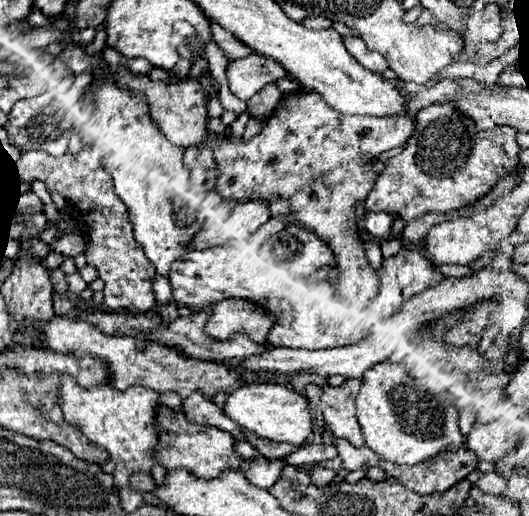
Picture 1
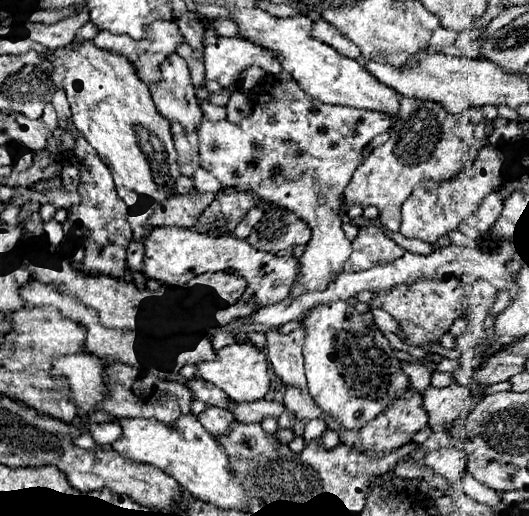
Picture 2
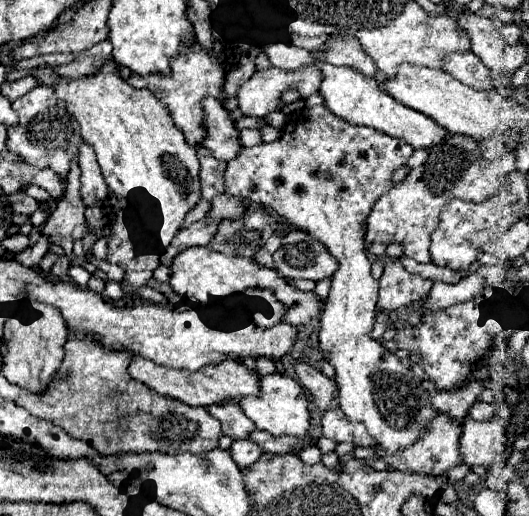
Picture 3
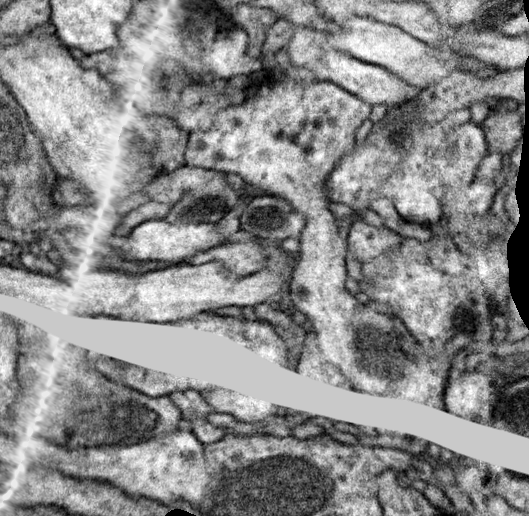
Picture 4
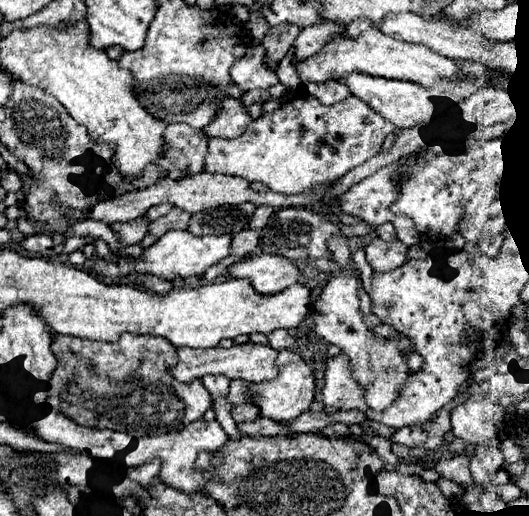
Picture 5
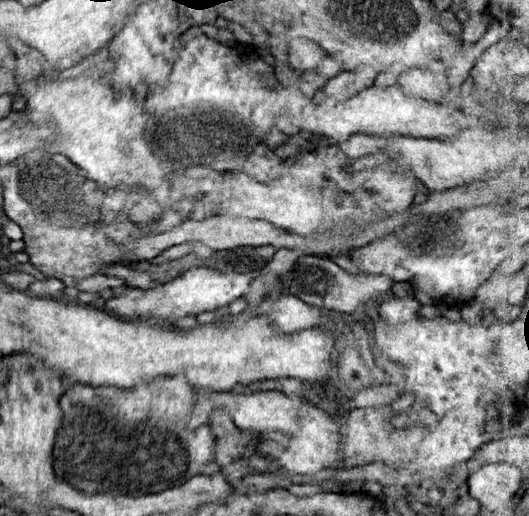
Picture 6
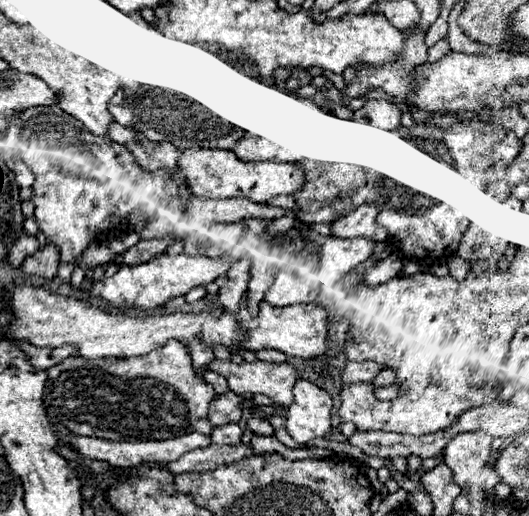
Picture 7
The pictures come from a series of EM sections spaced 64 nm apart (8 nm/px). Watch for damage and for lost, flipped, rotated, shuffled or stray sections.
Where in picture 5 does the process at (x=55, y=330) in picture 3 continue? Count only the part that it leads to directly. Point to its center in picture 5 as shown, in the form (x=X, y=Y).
(x=13, y=347)

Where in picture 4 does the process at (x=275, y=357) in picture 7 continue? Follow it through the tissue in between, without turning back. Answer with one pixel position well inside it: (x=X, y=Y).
(x=273, y=316)

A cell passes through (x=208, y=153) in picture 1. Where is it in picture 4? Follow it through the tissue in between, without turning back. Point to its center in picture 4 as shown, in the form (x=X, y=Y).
(x=169, y=152)

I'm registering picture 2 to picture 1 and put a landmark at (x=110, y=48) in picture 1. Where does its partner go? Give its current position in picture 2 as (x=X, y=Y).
(x=96, y=23)

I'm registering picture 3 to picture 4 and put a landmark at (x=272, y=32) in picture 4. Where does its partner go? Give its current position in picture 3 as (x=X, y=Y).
(x=310, y=73)

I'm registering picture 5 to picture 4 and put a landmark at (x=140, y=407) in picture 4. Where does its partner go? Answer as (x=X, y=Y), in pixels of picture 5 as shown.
(x=171, y=394)

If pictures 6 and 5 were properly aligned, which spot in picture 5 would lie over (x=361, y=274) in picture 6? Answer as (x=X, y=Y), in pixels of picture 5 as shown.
(x=345, y=221)

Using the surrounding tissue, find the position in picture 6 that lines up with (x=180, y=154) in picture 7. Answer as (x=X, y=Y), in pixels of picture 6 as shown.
(x=201, y=180)

